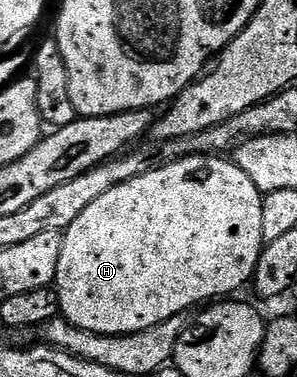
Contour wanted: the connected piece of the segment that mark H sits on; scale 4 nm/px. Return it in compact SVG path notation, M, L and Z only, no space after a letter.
M218 154L186 155L185 158L177 159L172 163L156 165L150 171L141 173L139 177L133 177L109 189L109 193L101 193L101 197L97 197L97 201L93 201L89 209L85 209L85 213L81 213L81 217L77 217L77 221L73 221L73 225L69 225L66 231L62 232L61 261L57 261L57 273L53 284L53 290L59 296L62 318L89 333L102 335L141 333L141 329L149 329L169 317L190 312L190 307L198 308L208 301L230 296L227 295L230 291L235 291L246 283L248 286L252 282L255 266L265 246L261 233L262 204L263 195L257 189L257 185L253 185L253 181L245 177L243 170L234 161L220 157Z

